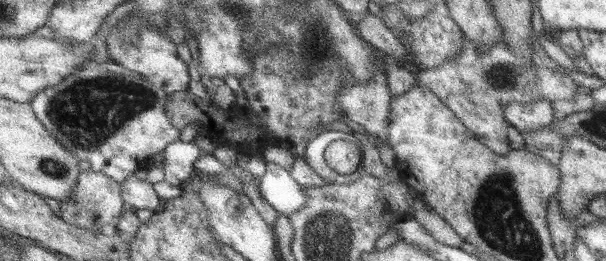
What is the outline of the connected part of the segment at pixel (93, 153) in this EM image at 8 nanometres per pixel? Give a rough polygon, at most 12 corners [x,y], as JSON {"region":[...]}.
{"region":[[85,62],[29,102],[78,162],[123,184],[180,130],[171,96]]}

